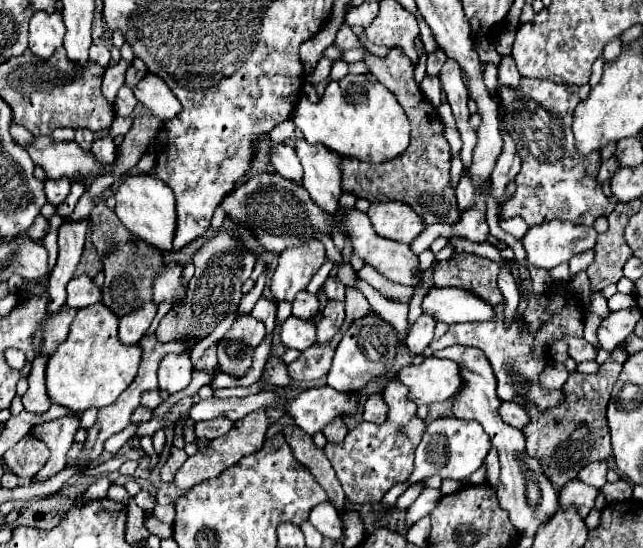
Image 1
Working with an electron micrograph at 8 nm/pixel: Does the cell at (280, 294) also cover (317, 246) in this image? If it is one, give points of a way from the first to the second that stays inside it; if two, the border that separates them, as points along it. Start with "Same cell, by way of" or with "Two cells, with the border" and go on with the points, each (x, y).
Same cell, by way of (282, 283)

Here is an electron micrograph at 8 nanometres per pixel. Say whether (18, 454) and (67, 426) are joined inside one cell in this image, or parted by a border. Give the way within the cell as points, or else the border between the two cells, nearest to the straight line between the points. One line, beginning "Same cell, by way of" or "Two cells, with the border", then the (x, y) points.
Two cells, with the border (34, 428), (34, 434), (41, 441), (48, 444), (50, 449), (49, 460), (35, 475), (34, 479)

